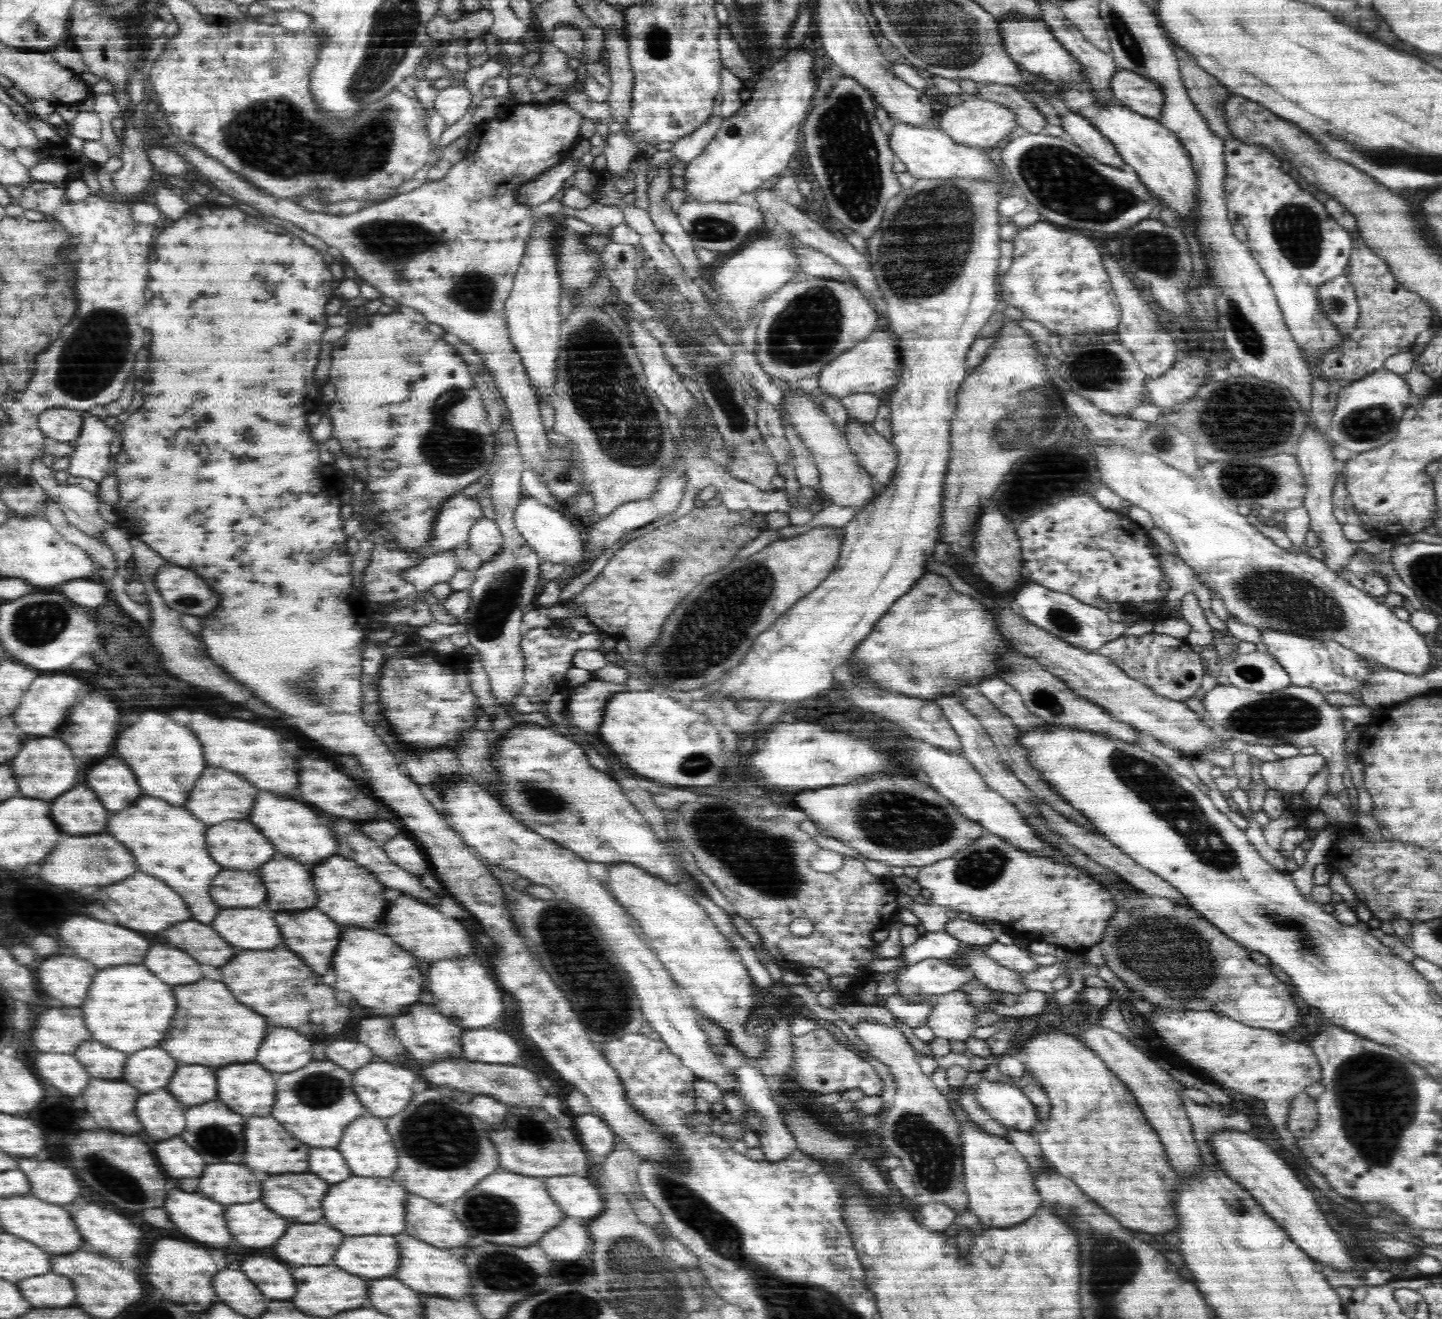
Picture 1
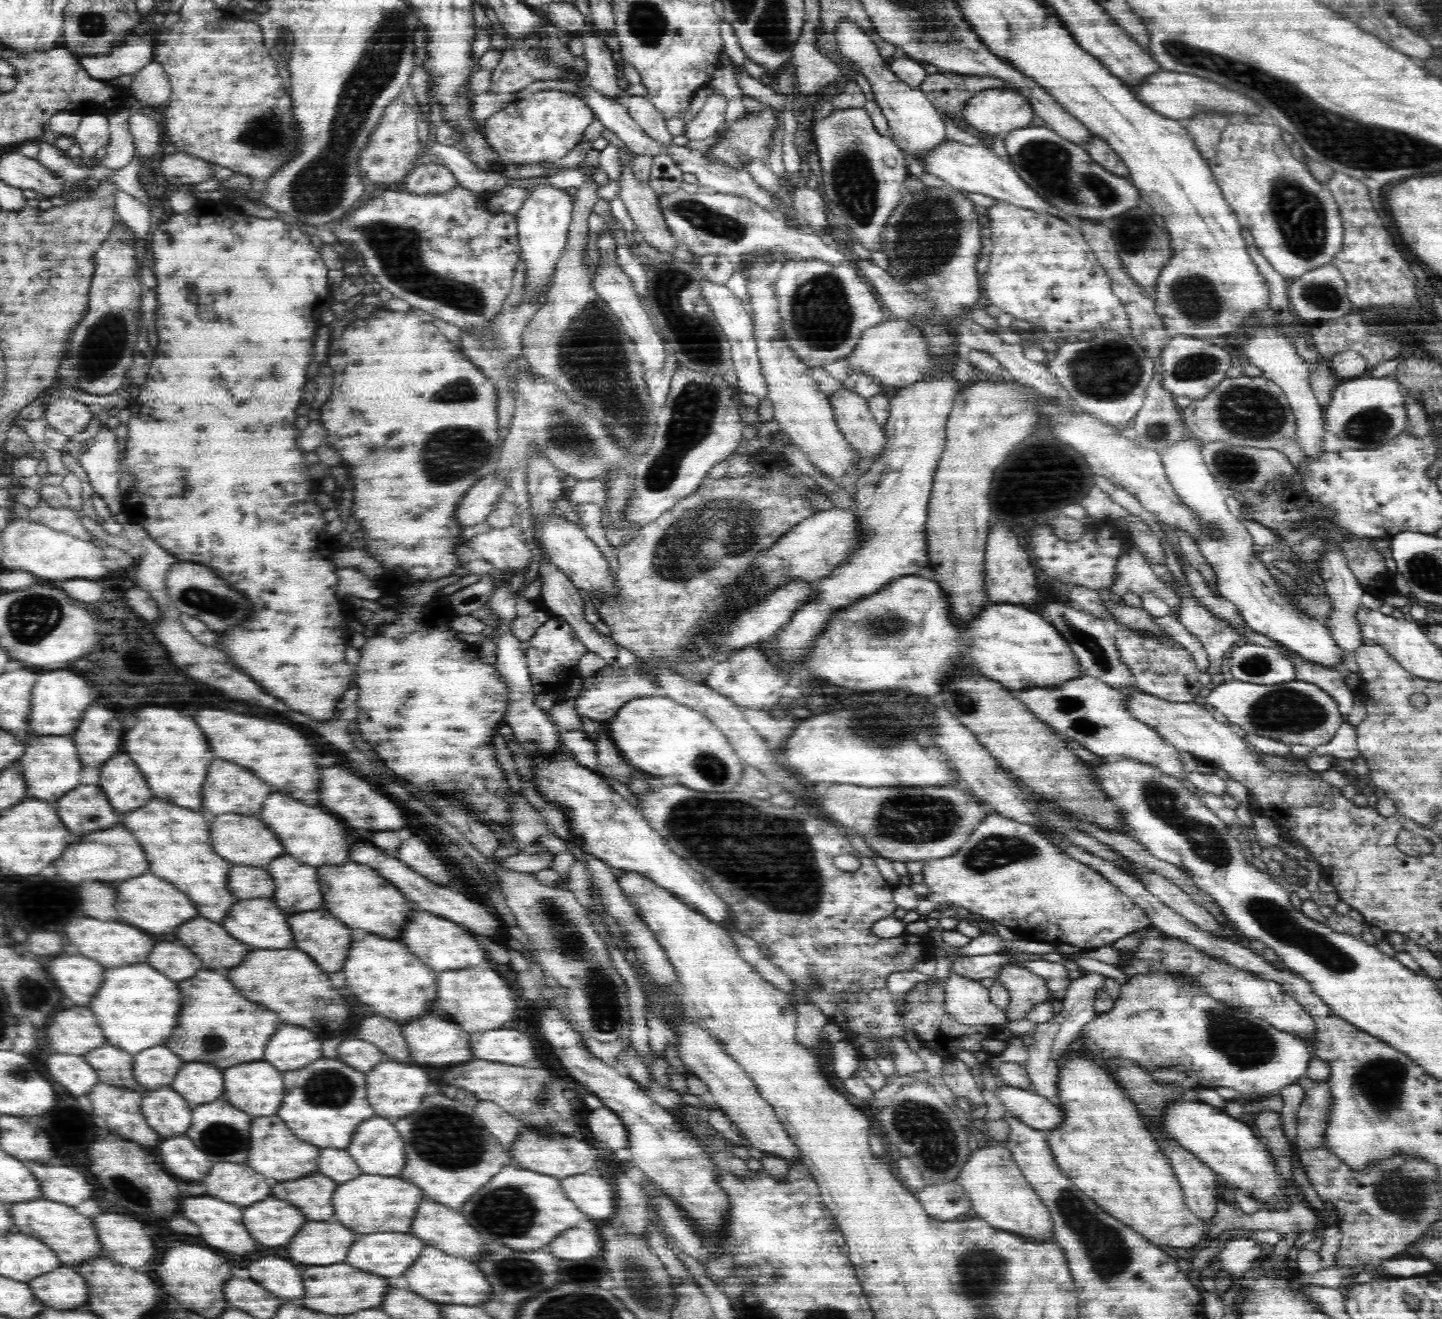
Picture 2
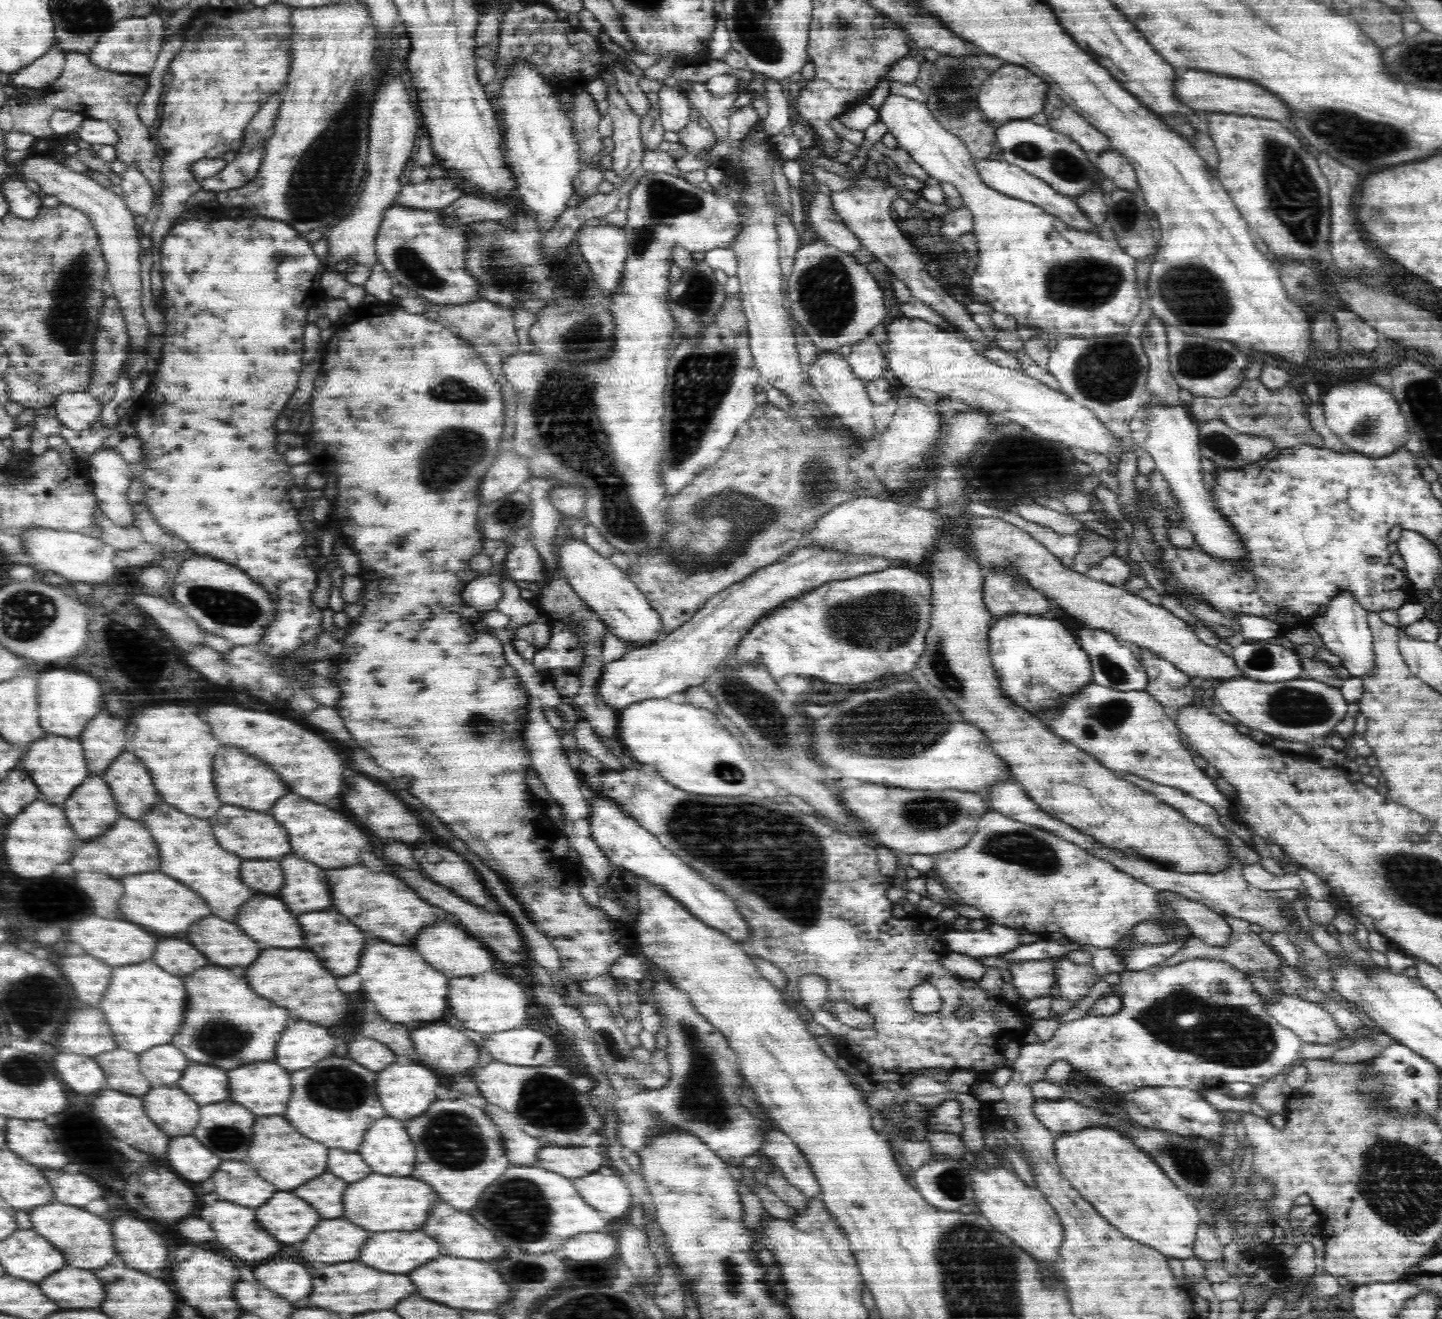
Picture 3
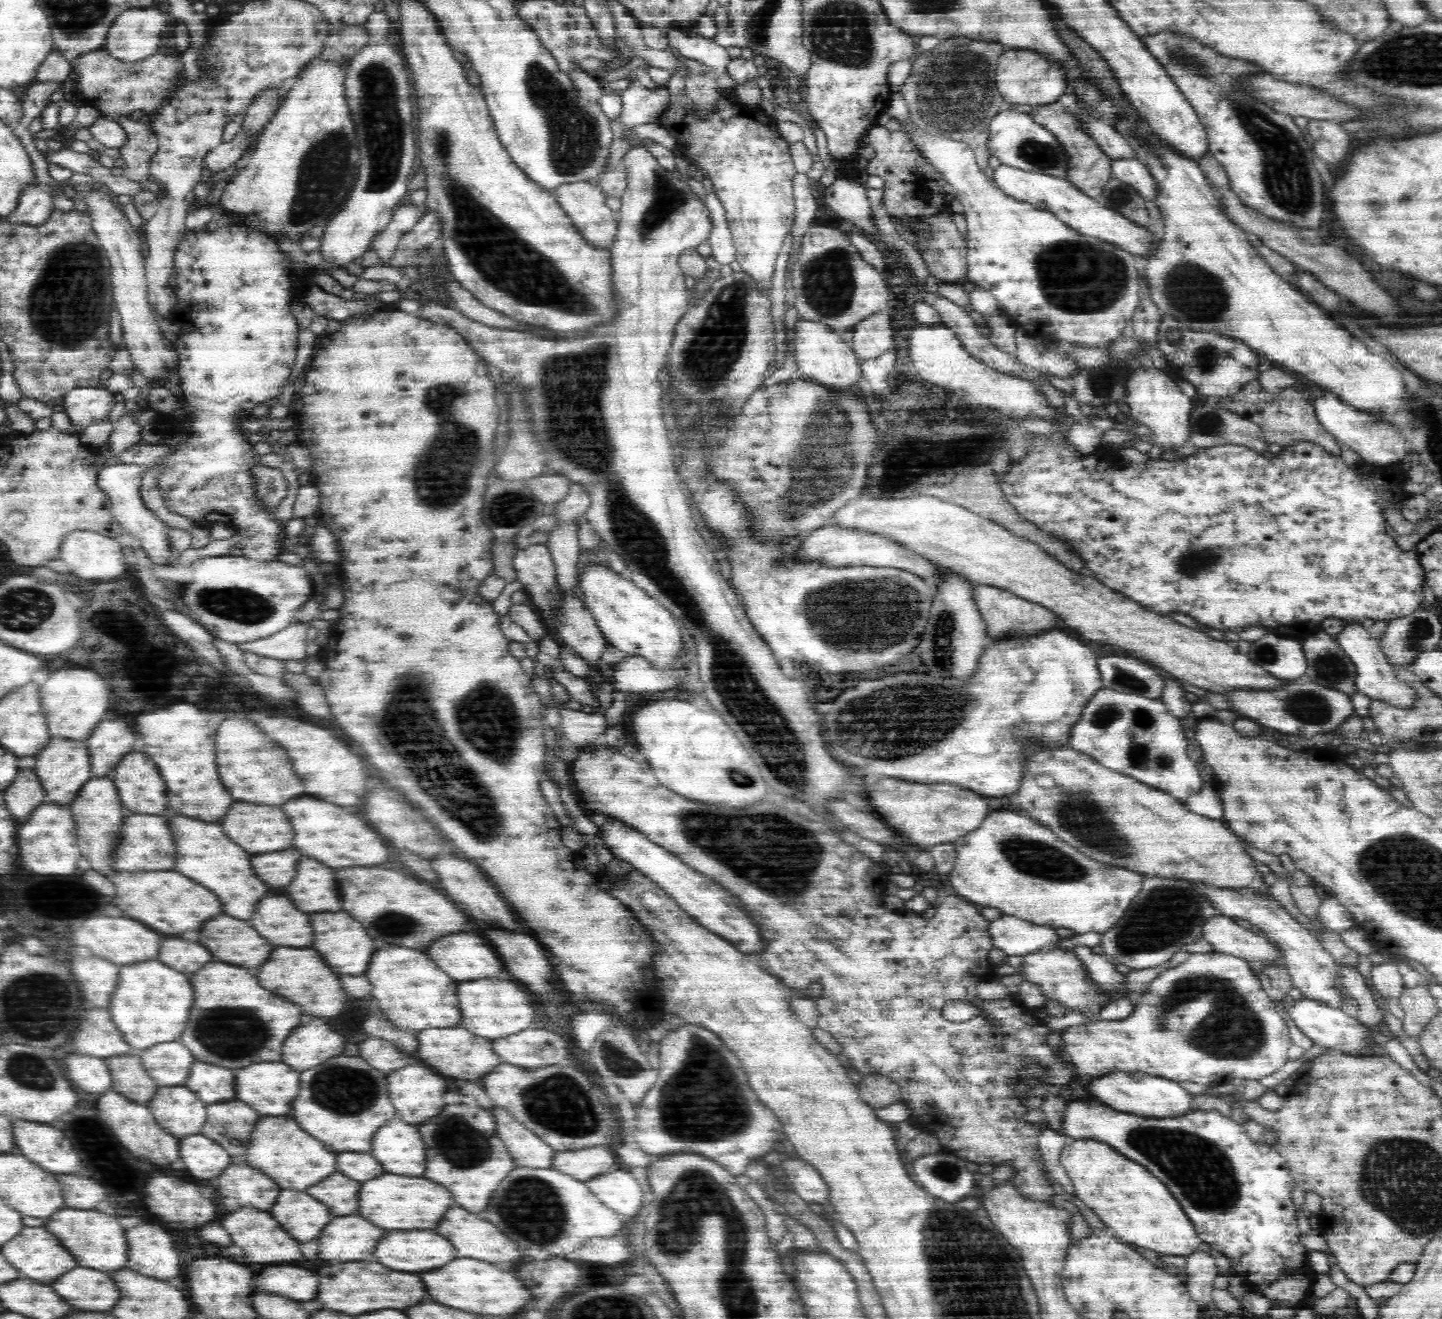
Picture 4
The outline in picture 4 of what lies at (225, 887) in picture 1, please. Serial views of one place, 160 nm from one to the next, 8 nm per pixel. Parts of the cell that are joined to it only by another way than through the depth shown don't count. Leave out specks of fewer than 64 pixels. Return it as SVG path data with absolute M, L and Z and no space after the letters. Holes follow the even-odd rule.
M284 850L284 852L266 852L262 856L254 856L254 870L266 884L270 886L286 886L292 882L296 872L296 862L300 860L298 850Z

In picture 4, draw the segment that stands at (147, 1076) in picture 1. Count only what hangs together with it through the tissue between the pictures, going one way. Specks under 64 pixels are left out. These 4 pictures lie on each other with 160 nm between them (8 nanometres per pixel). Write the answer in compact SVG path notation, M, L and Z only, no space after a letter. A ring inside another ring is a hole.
M162 1042L140 1052L146 1072L160 1086L180 1086L190 1074L194 1056L180 1042Z

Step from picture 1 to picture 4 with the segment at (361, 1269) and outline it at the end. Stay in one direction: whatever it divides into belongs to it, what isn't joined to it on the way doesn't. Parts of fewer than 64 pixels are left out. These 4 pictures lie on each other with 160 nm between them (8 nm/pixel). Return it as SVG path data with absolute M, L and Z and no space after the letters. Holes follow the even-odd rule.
M410 1230L410 1232L388 1232L386 1240L382 1240L382 1244L378 1244L378 1248L374 1250L374 1260L380 1264L386 1264L388 1268L394 1270L402 1270L402 1272L420 1272L420 1270L432 1270L434 1266L444 1266L450 1260L458 1258L454 1246L434 1234L432 1230Z

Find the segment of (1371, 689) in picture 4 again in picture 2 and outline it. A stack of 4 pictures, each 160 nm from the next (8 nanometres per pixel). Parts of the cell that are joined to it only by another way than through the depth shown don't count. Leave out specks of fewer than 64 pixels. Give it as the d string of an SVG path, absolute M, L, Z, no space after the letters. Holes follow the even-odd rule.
M1330 543L1329 551L1326 551L1325 555L1322 556L1320 578L1324 580L1324 588L1326 588L1331 602L1330 616L1327 617L1326 627L1330 629L1330 635L1334 637L1336 645L1346 652L1348 656L1352 656L1362 646L1367 645L1356 617L1358 607L1362 606L1360 598L1362 598L1363 590L1356 576L1347 567L1347 559L1346 556L1342 555L1342 548L1334 543Z

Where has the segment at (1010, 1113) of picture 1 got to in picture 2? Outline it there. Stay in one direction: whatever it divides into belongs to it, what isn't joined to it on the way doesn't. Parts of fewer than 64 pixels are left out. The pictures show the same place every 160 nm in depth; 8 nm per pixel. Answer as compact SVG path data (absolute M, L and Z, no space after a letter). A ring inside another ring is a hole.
M1004 1085L995 1090L995 1095L1003 1102L1005 1112L1013 1113L1018 1120L1030 1125L1030 1128L1048 1131L1056 1129L1058 1124L1066 1120L1062 1118L1060 1104L1038 1096L1032 1090Z

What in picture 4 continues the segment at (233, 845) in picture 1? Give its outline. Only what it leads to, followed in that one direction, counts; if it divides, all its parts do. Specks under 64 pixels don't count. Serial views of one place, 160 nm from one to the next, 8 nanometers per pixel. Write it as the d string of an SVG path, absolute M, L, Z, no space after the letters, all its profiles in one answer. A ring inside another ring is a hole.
M234 802L229 808L230 812L222 817L226 836L230 836L230 840L234 840L236 844L242 844L242 848L246 848L246 852L252 854L278 852L282 848L290 848L294 838L294 828L288 822L288 816L280 808L281 806L272 806L272 804Z

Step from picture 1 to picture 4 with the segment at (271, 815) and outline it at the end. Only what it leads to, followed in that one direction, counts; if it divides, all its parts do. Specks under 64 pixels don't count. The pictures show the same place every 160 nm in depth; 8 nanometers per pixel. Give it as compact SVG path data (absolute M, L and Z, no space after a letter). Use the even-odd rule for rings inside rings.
M316 798L288 800L281 808L286 808L286 814L290 816L290 822L294 824L296 830L294 848L302 850L310 858L324 862L330 868L372 866L388 858L388 844L384 837L378 836L370 826L366 826L366 822L360 816L350 814L348 808L340 808L336 804Z

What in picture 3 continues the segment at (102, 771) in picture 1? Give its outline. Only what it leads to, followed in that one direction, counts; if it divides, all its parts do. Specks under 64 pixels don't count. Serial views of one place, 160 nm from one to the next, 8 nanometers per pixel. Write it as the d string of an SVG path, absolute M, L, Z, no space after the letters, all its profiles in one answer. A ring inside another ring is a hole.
M130 752L118 756L104 776L106 784L110 784L110 790L114 792L114 800L120 804L118 812L128 814L130 818L140 818L154 804L162 802L162 796L152 784L148 768Z

